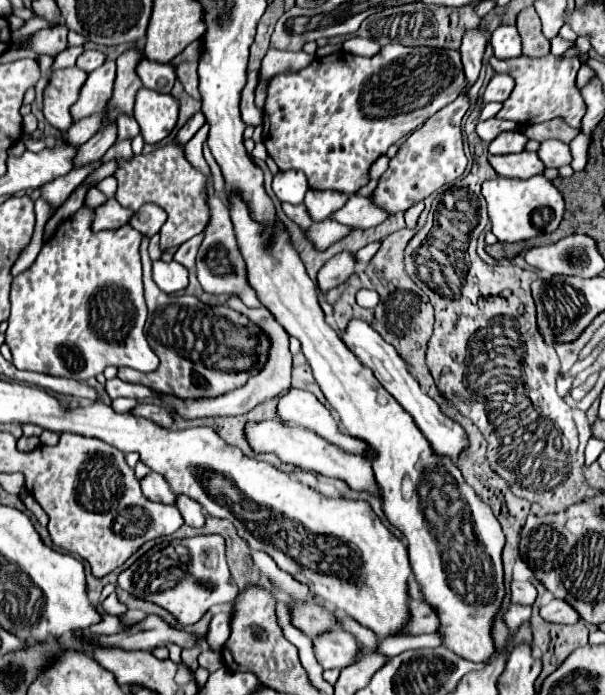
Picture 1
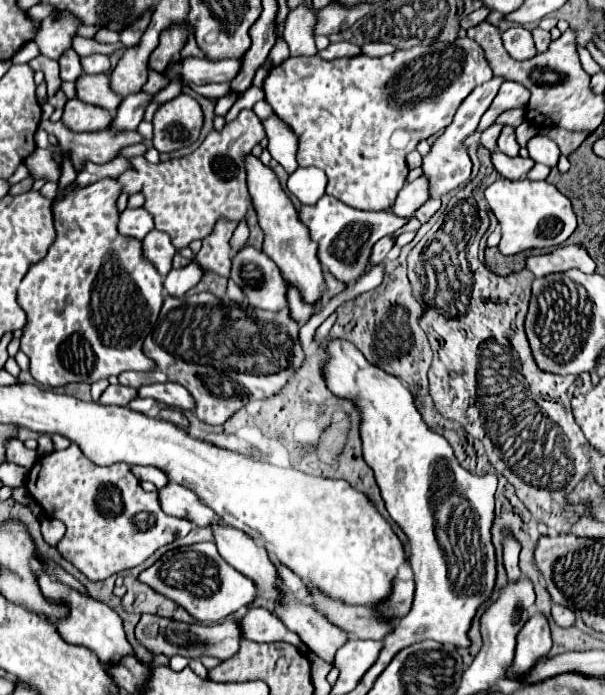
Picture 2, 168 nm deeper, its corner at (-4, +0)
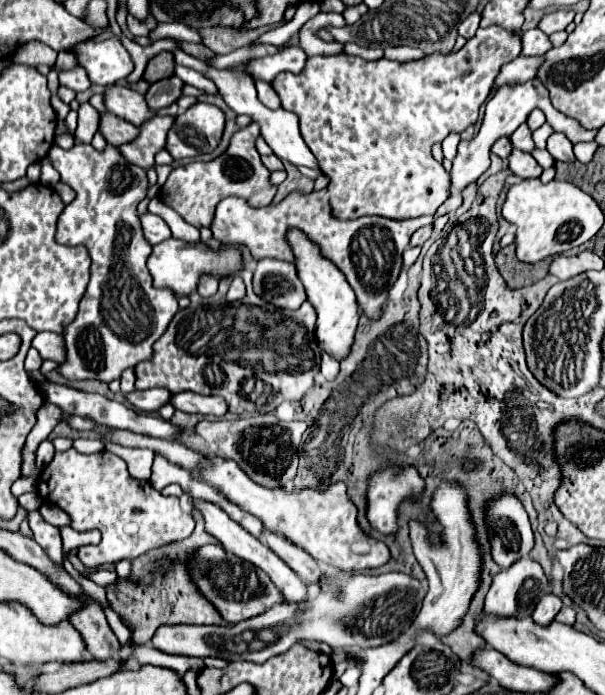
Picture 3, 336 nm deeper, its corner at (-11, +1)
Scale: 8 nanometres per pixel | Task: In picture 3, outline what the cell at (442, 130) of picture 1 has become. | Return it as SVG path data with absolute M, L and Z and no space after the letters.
M517 56L515 60L511 60L509 64L503 66L503 70L499 72L499 76L495 78L495 86L493 92L499 90L501 86L513 86L519 82L527 82L531 78L535 78L535 72L539 68L541 58L527 58L527 56Z

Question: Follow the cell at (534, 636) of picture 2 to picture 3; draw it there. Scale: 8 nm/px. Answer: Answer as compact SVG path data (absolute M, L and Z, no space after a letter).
M547 594L537 604L537 608L533 612L533 622L539 624L539 626L549 626L555 620L555 616L557 616L559 610L561 610L561 600L555 594Z

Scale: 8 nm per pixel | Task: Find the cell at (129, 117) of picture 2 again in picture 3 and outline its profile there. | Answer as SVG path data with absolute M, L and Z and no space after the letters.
M177 76L151 84L145 94L147 106L151 106L151 110L171 106L181 96L181 86L183 86L183 80L179 80Z

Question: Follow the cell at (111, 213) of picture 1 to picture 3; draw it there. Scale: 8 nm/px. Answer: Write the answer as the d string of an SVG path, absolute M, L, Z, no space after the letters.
M149 212L143 214L143 216L139 216L139 218L141 218L143 234L145 234L145 238L147 238L149 244L159 244L159 242L171 238L171 230L169 230L169 226L165 224L163 218L159 218L155 214L149 214Z

